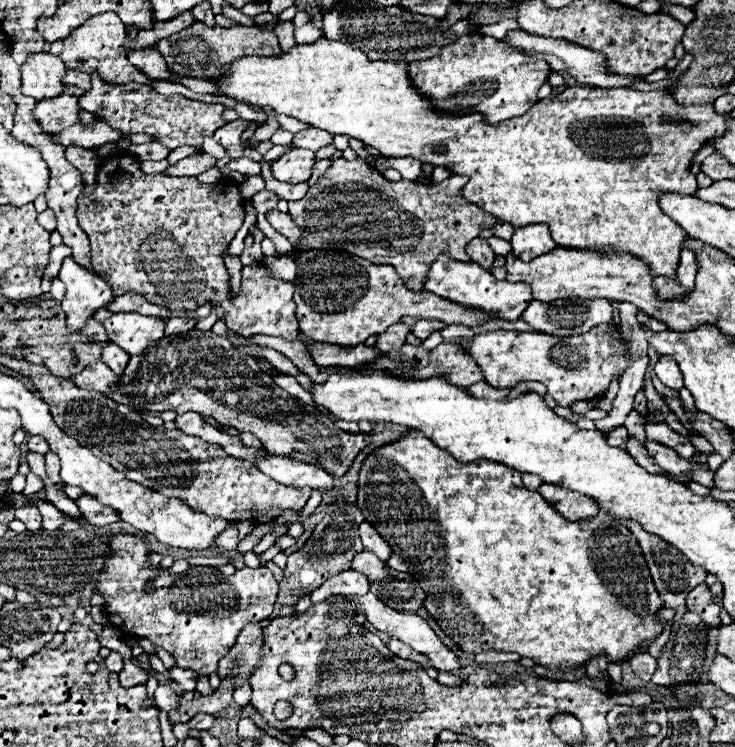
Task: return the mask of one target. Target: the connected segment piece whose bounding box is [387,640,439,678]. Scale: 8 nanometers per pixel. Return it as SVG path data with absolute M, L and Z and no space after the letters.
M389 640L389 650L395 654L395 656L399 656L399 658L405 658L405 660L413 660L413 662L417 662L417 664L421 664L425 670L427 670L427 674L431 676L431 678L437 678L437 670L435 668L431 668L431 662L427 662L427 658L425 656L419 656L419 652L411 652L411 648L407 648L407 644L403 644L401 640Z

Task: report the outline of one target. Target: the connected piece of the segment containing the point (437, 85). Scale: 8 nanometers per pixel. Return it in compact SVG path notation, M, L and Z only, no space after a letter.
M467 34L461 36L457 40L453 40L451 44L445 44L437 56L429 58L429 60L417 60L417 62L409 62L407 66L407 74L411 84L431 100L431 106L437 112L449 112L455 116L461 114L471 114L471 112L481 112L483 120L487 124L497 124L501 120L513 118L513 116L521 116L525 114L539 98L537 92L539 88L545 84L547 76L549 76L549 66L543 60L531 60L529 56L525 56L523 52L509 48L505 42L495 40L491 36L483 36L483 34Z

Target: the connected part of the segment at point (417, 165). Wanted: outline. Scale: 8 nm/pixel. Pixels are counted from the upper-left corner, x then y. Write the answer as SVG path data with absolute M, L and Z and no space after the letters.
M387 158L381 166L377 166L379 172L387 168L395 168L407 180L417 180L421 176L421 162L415 158Z

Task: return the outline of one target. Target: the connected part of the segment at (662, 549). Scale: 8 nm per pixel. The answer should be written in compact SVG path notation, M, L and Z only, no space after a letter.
M619 520L619 524L627 526L627 528L631 530L631 534L637 538L637 542L639 542L639 546L641 546L641 552L643 552L643 556L645 556L645 560L647 560L647 566L649 566L649 570L651 570L653 582L655 582L655 586L657 586L659 596L663 598L663 602L671 602L671 604L673 604L673 608L677 610L677 618L683 616L683 612L687 612L687 608L685 608L685 604L683 604L685 598L687 598L687 594L689 594L697 584L705 582L707 570L701 568L701 566L693 566L693 564L687 560L687 556L683 556L677 548L673 548L671 544L667 544L667 542L661 540L659 536L645 532L639 522L635 522L635 520Z

